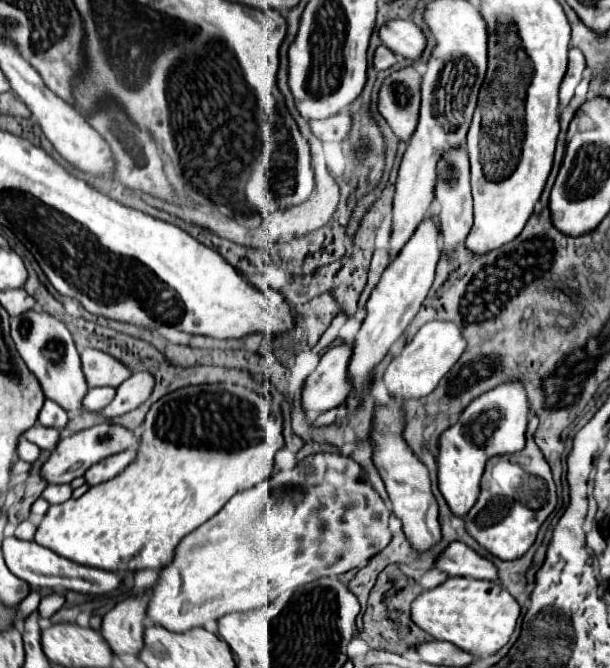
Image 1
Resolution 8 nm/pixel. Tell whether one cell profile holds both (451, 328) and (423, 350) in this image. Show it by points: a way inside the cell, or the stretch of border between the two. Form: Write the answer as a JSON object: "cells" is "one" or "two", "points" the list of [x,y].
{"cells":"one","points":[[436,340]]}

